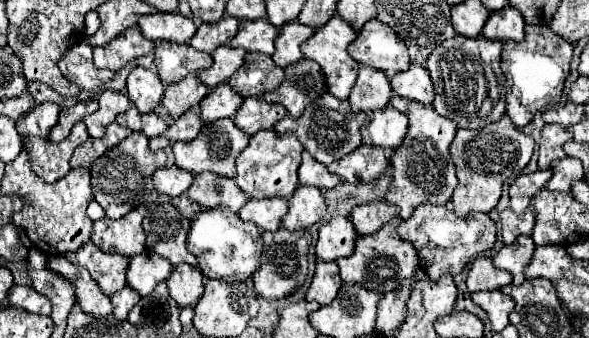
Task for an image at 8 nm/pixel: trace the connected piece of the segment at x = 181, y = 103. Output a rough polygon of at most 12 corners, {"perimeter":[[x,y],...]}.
{"perimeter":[[187,75],[165,89],[163,105],[173,119],[197,107],[207,87]]}

